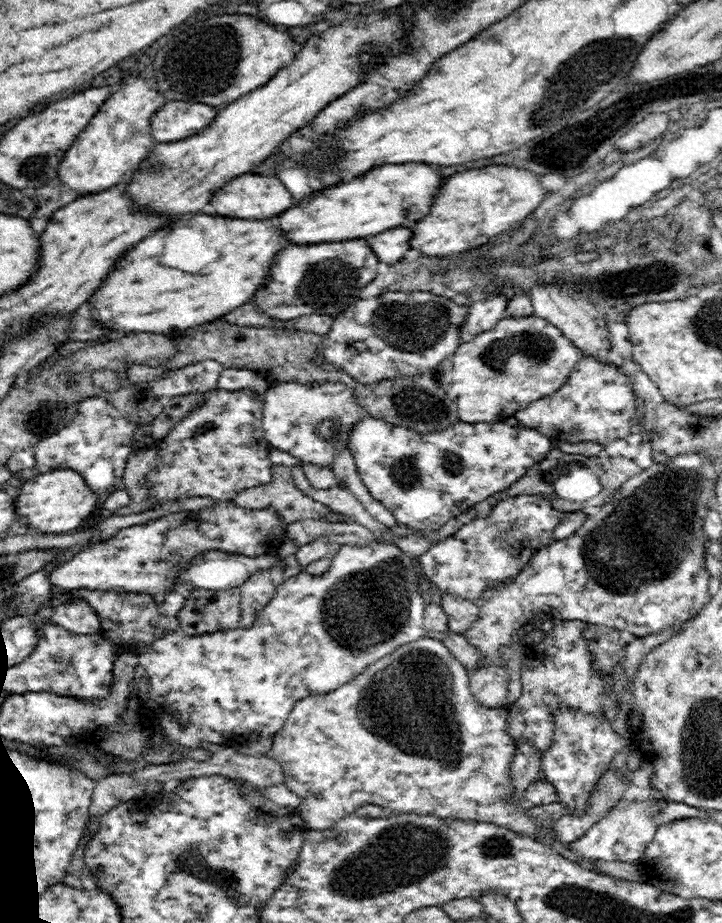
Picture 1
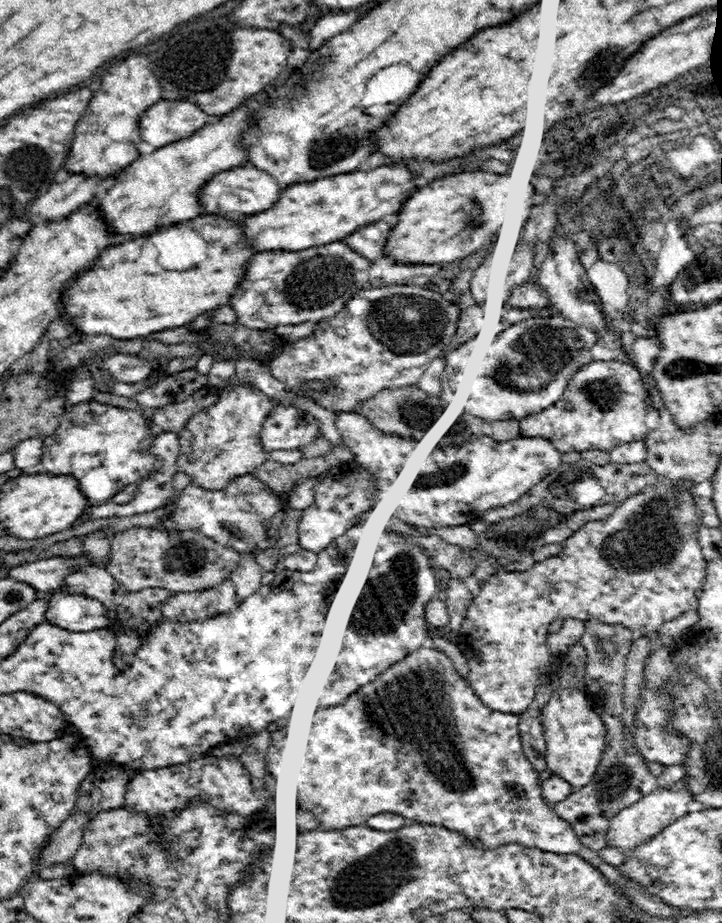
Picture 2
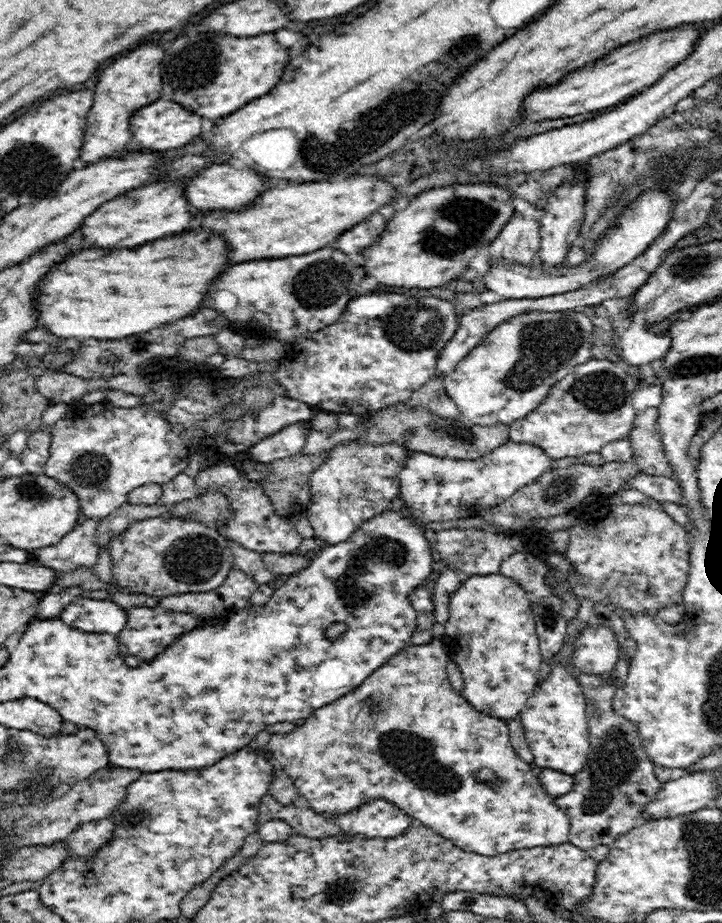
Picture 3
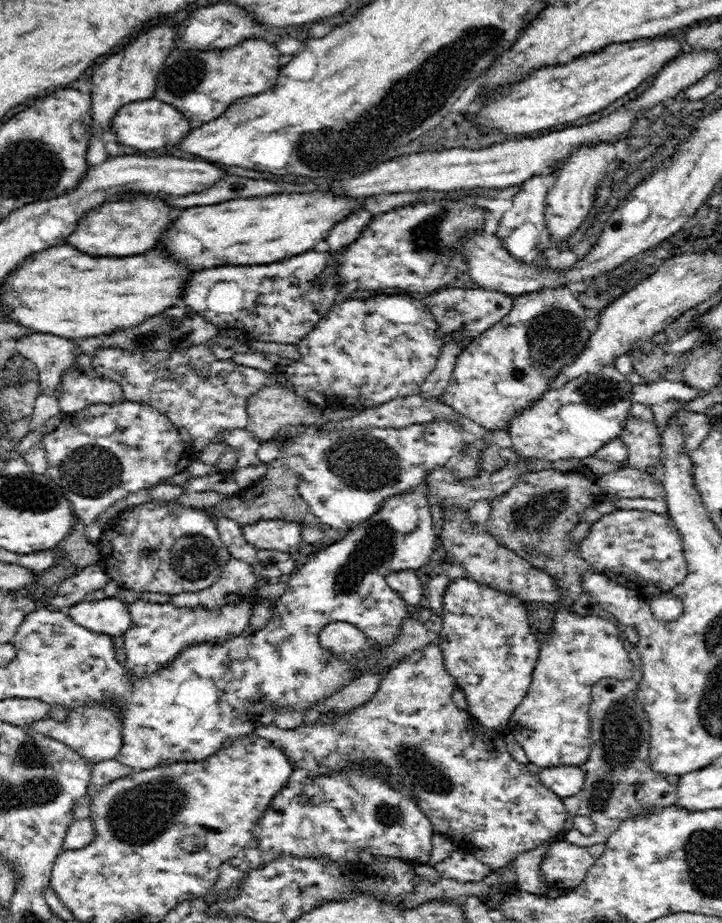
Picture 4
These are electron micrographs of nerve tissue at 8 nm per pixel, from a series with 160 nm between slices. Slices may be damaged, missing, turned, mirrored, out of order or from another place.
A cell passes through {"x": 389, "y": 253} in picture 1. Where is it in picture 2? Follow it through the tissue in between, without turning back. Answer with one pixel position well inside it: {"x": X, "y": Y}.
{"x": 369, "y": 241}

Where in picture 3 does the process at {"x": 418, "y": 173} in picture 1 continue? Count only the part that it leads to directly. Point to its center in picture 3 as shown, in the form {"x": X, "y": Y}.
{"x": 284, "y": 222}

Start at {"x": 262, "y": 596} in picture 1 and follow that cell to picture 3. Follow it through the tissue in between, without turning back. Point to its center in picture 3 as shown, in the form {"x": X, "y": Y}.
{"x": 251, "y": 562}

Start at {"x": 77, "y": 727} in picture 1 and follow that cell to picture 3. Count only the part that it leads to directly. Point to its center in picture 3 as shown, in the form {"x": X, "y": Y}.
{"x": 27, "y": 714}

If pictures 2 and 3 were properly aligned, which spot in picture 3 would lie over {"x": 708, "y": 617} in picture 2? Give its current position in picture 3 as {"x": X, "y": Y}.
{"x": 703, "y": 615}

